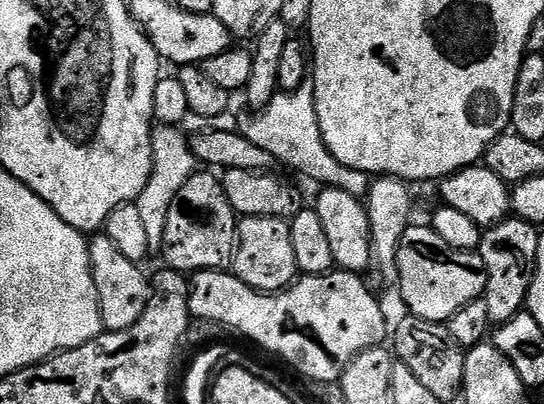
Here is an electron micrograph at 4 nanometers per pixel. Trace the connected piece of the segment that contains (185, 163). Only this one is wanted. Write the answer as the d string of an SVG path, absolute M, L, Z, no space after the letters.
M157 124L152 131L152 174L134 204L138 212L142 214L144 226L146 226L146 239L150 239L150 250L156 251L163 246L166 235L166 219L178 191L198 171L196 156L192 153L192 147L187 136L180 134L181 130L174 125Z

